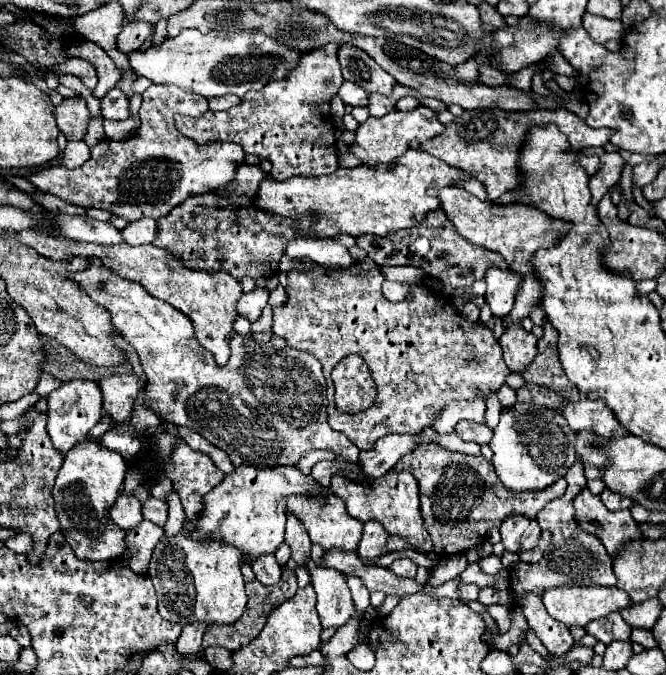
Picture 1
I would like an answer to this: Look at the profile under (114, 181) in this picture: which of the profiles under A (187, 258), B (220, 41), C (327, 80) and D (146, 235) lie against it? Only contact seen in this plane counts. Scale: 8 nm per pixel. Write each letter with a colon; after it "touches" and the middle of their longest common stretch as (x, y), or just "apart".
A: touches (202, 192)
B: touches (182, 87)
C: touches (205, 141)
D: touches (144, 217)

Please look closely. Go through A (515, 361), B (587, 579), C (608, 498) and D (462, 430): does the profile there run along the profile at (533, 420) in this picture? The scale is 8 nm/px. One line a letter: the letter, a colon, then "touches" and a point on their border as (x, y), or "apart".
A: apart
B: touches (569, 467)
C: apart
D: touches (492, 437)

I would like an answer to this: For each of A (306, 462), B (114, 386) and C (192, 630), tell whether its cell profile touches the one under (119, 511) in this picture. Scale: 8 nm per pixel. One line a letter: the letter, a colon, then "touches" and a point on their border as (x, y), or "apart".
A: apart
B: apart
C: apart

